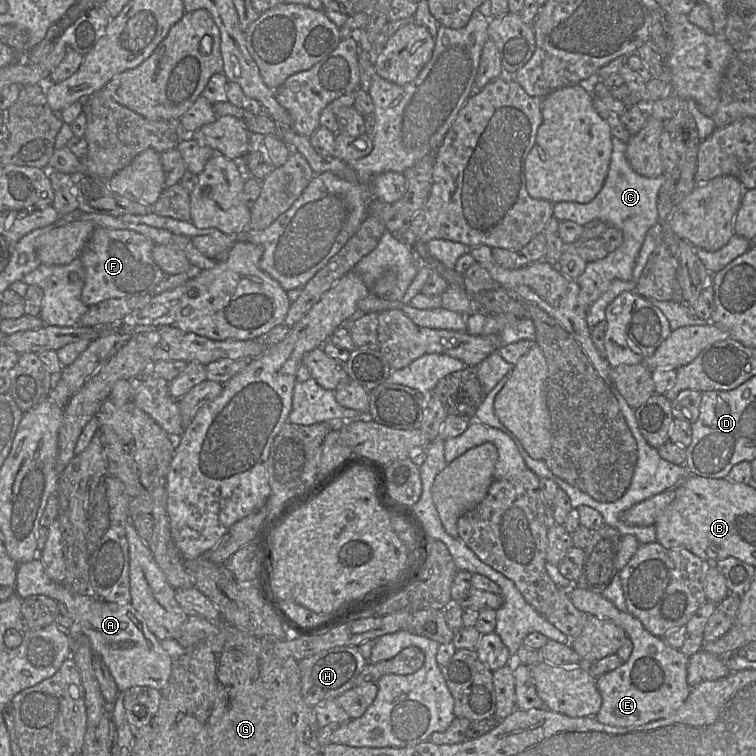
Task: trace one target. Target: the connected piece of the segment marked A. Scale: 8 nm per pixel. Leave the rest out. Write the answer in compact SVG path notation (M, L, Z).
M38 556L32 561L18 564L15 589L22 599L33 595L46 595L57 603L64 604L73 621L70 629L65 630L71 641L82 633L88 637L95 656L100 656L108 666L120 692L125 692L135 686L146 686L162 691L167 685L172 671L173 659L162 648L160 640L149 630L144 619L131 603L104 602L93 595L80 595L69 591L62 583L56 583L48 577Z

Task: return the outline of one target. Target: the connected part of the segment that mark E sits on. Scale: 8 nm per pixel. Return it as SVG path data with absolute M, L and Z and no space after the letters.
M573 584L568 595L578 610L599 619L609 619L622 628L633 644L631 655L625 662L596 678L602 697L601 708L594 716L599 722L613 726L640 726L669 716L685 702L691 691L687 683L688 656L670 647L662 637L652 635L636 617L620 611L602 594Z

